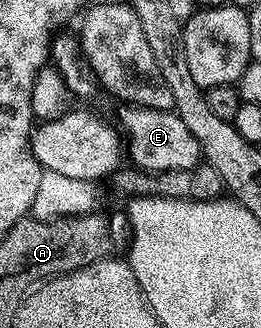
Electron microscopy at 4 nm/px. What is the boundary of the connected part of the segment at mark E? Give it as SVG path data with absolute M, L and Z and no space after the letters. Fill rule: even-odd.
M124 105L119 109L121 111L118 127L126 140L126 155L127 158L128 155L132 158L129 159L131 166L151 173L182 171L201 166L202 156L198 141L194 141L194 133L186 129L186 124L178 118L175 111L159 111L131 105Z

